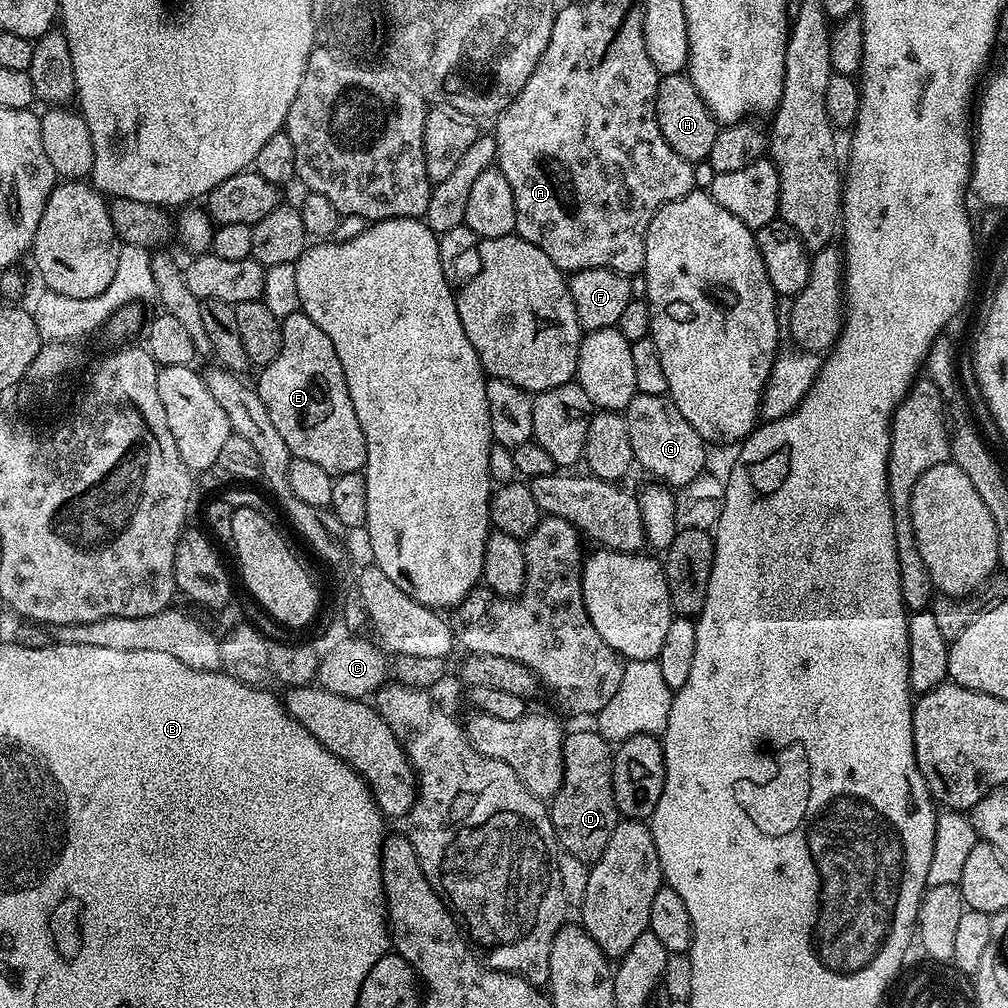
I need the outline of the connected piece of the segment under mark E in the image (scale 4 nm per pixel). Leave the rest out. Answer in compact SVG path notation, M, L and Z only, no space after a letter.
M297 310L283 317L282 346L271 362L263 365L258 383L258 391L266 410L270 414L270 422L274 422L278 434L282 434L282 442L286 442L288 451L293 457L306 462L314 462L322 466L332 477L344 472L360 472L366 458L366 442L358 422L358 414L354 414L354 406L350 402L350 394L346 386L346 378L342 374L342 362L338 362L338 354L334 350L334 342L326 338L326 334L303 310Z

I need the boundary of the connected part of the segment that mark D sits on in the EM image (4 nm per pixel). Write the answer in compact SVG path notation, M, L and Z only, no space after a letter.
M596 730L572 732L563 737L562 758L564 777L560 789L551 797L552 825L557 845L567 855L578 858L586 865L595 864L610 842L618 823L614 786L612 785L612 758L614 748Z

